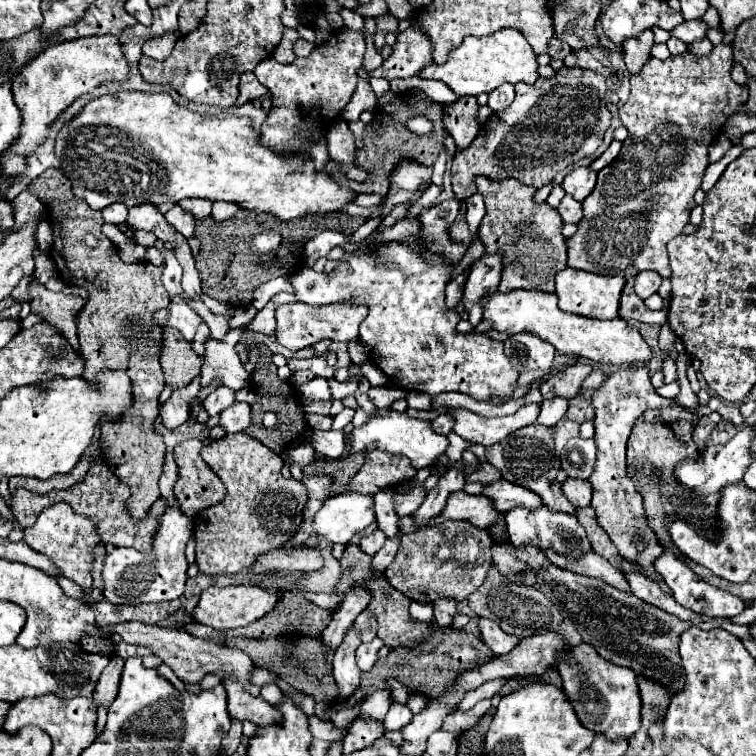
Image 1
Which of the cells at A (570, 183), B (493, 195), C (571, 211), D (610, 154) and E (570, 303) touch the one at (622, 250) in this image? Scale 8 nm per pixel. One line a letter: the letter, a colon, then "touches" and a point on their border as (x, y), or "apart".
A: touches (593, 189)
B: touches (567, 252)
C: touches (582, 213)
D: touches (613, 159)
E: touches (596, 273)

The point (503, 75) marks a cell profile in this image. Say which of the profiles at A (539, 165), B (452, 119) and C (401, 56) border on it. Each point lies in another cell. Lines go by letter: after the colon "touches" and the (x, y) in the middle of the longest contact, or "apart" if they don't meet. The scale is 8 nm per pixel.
A: touches (527, 83)
B: touches (469, 95)
C: touches (424, 67)

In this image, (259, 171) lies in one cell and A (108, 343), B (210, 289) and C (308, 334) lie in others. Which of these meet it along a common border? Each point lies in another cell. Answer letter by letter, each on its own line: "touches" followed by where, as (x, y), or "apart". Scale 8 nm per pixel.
A: touches (74, 193)
B: touches (289, 219)
C: apart

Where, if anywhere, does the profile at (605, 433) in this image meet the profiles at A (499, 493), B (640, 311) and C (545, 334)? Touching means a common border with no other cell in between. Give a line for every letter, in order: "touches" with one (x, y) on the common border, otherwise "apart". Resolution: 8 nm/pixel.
A: apart
B: apart
C: touches (632, 362)

